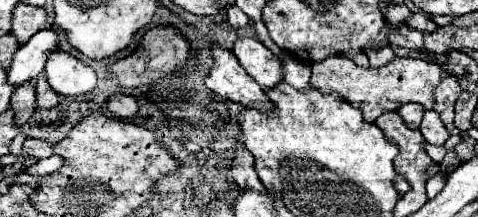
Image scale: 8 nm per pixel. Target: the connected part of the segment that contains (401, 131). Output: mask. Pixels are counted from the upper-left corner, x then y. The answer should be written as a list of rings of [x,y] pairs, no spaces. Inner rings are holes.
[[[387,111],[377,117],[377,127],[387,133],[387,137],[399,145],[399,157],[395,157],[395,171],[403,175],[411,191],[409,193],[425,193],[427,169],[435,165],[435,161],[425,151],[425,137],[421,131],[409,129],[397,111]]]

